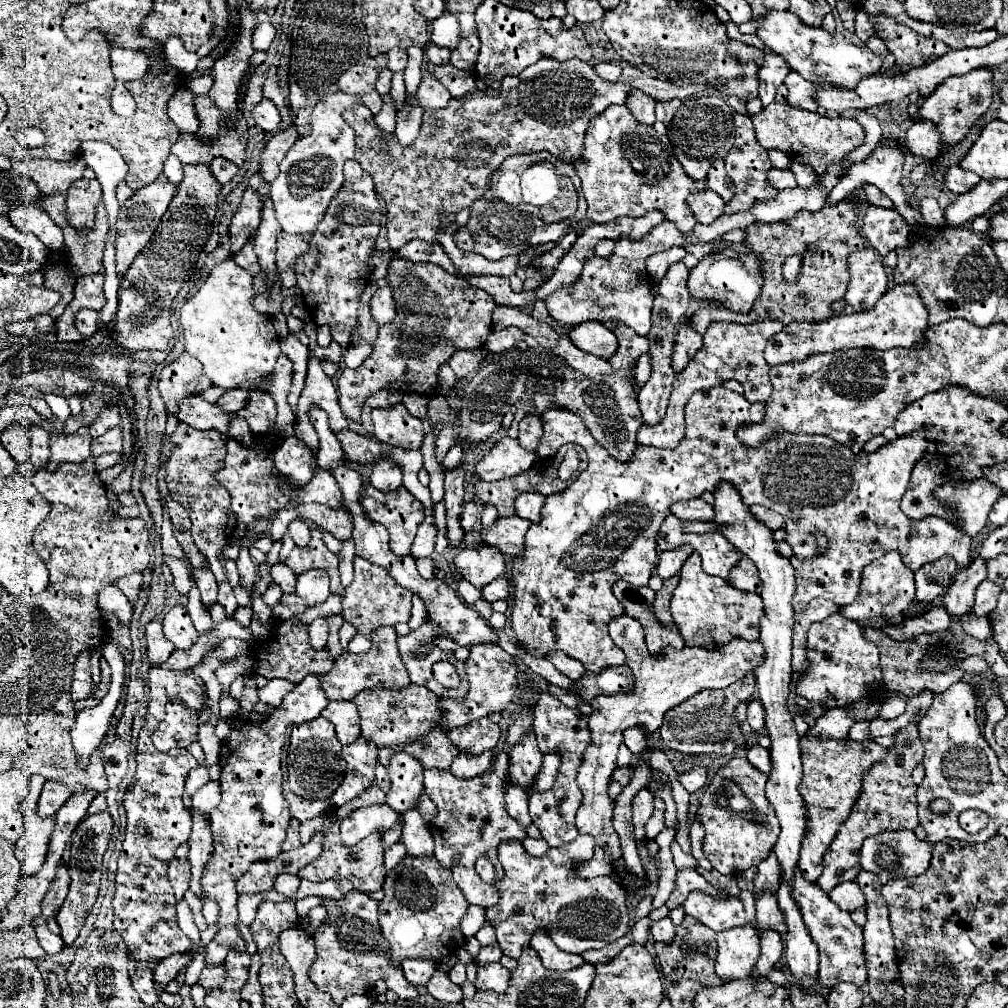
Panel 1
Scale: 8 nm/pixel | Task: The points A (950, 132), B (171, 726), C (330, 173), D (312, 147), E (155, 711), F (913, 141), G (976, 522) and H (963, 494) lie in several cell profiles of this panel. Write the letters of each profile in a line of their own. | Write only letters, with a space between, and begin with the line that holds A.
A
B
C D
E
F
G H

